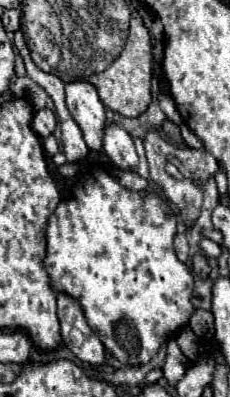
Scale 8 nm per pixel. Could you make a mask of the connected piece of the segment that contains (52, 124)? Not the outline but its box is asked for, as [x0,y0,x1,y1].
[32,108,56,138]

